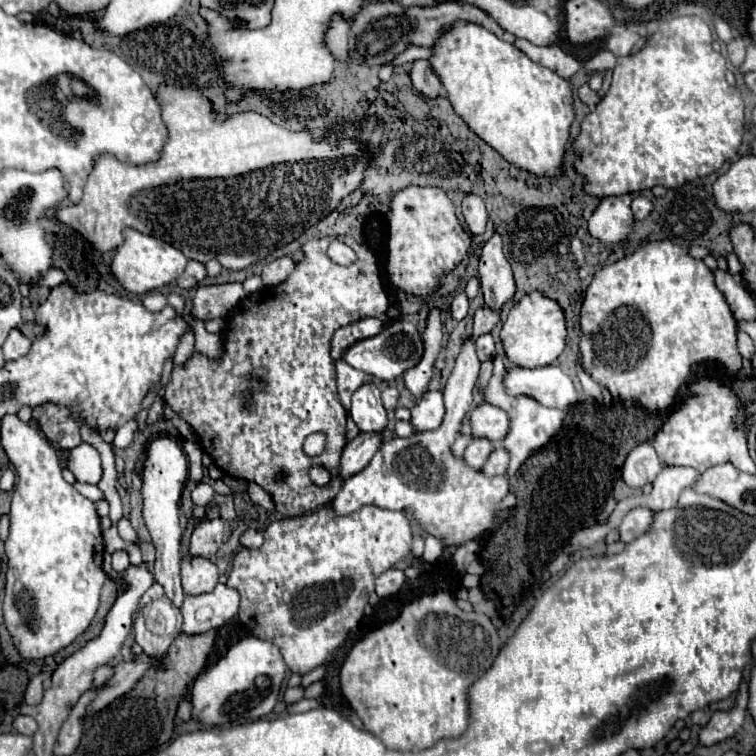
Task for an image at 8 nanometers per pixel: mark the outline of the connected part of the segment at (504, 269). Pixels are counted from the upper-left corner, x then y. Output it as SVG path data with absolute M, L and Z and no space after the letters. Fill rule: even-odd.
M493 233L491 239L483 243L477 269L479 269L481 291L485 295L485 305L495 311L501 311L503 303L509 301L515 293L513 271L503 253L501 235Z

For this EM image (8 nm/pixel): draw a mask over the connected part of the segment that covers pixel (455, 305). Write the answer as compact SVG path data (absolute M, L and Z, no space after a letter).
M459 291L459 293L453 297L453 301L451 301L451 317L453 317L455 321L459 321L459 319L463 319L463 317L467 315L467 309L469 309L469 305L467 305L467 295L465 295L463 291Z

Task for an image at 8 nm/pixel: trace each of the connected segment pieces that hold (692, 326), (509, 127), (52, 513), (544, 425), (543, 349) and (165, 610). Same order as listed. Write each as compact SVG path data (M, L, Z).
M669 239L645 243L631 255L601 267L593 275L581 301L579 323L583 333L579 339L579 361L583 369L625 407L641 405L649 411L671 407L693 369L703 363L717 363L727 375L735 375L741 369L737 319L725 295L715 287L713 271L703 259L691 257L689 247L675 245Z
M455 21L451 27L445 27L439 33L433 43L431 69L443 83L453 109L463 117L471 131L485 139L509 163L535 175L559 177L563 149L569 139L569 125L573 121L573 89L567 79L559 77L547 67L533 63L515 45L495 37L491 31L471 21Z
M5 415L1 419L1 445L9 457L9 461L13 463L15 471L17 471L17 485L15 485L15 495L13 495L13 501L11 501L11 529L9 529L9 537L5 541L5 553L9 557L9 569L7 569L7 585L5 585L5 599L3 599L3 617L5 617L5 625L7 625L7 631L11 635L11 641L15 645L15 649L19 651L19 655L23 659L43 659L43 657L49 657L49 655L55 655L57 651L65 649L69 643L73 643L85 629L87 625L91 623L91 619L95 617L97 613L97 607L99 607L99 593L101 593L101 587L107 579L101 563L103 563L103 533L101 533L101 519L97 515L97 509L95 509L95 503L89 501L87 497L83 497L79 491L73 489L73 485L69 485L63 477L61 477L61 469L59 469L59 459L57 459L57 453L55 449L49 445L49 441L43 437L43 433L35 427L29 427L29 423L23 423L17 415Z
M495 357L495 369L493 369L493 375L489 379L489 383L485 385L483 389L483 397L487 403L503 409L507 415L509 415L509 435L503 439L503 445L505 445L505 451L509 453L509 471L507 471L507 477L513 477L519 469L519 465L537 449L541 449L543 445L547 445L547 441L563 427L563 419L565 419L565 411L559 411L559 409L551 409L551 407L543 407L539 405L535 399L531 397L511 397L505 393L503 389L503 375L507 371L507 365L505 365L505 357Z
M539 291L527 293L521 301L517 301L511 307L507 319L503 321L499 337L505 349L505 357L513 365L525 367L525 369L545 367L545 365L551 365L565 349L565 337L567 337L565 315L555 301L543 297Z
M153 583L141 597L135 613L135 641L145 649L145 653L163 657L173 639L181 633L181 621L181 611L171 605L163 587Z

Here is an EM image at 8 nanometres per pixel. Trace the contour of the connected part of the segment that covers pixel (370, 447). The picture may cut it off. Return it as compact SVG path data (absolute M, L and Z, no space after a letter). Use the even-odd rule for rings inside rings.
M359 433L353 441L349 441L341 457L341 467L339 467L341 477L349 477L365 469L371 457L377 453L381 441L383 441L381 433Z

